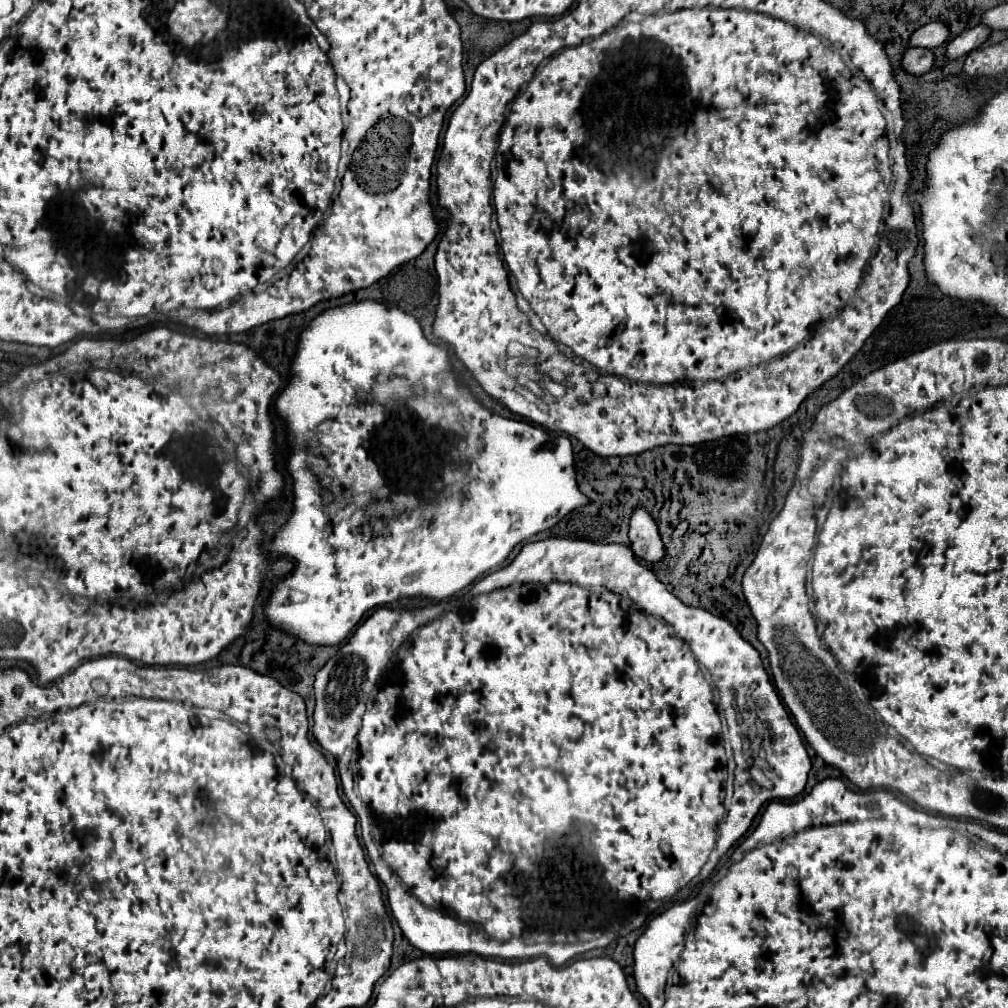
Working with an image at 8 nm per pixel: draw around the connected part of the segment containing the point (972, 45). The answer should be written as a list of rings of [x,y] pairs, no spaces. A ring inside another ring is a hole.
[[[976,25],[972,29],[966,29],[962,31],[958,37],[954,37],[948,45],[946,45],[946,51],[944,51],[944,59],[946,61],[954,61],[954,59],[960,59],[964,55],[968,55],[970,51],[974,51],[976,47],[980,47],[990,35],[990,29],[984,27],[984,25]]]

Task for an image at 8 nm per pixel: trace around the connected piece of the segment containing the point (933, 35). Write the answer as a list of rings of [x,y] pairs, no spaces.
[[[928,23],[920,29],[916,29],[910,39],[908,47],[924,47],[924,49],[934,49],[942,45],[948,39],[948,27],[944,23]]]

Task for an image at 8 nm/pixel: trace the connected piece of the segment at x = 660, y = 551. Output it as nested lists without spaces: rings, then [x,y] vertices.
[[[636,507],[630,515],[632,551],[646,561],[660,561],[664,557],[664,545],[656,527],[656,521],[644,507]]]

